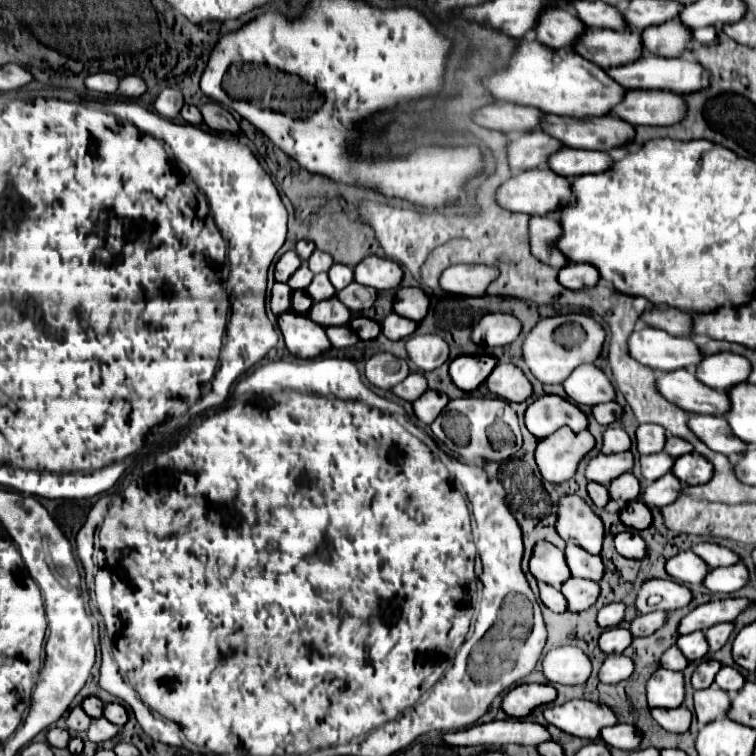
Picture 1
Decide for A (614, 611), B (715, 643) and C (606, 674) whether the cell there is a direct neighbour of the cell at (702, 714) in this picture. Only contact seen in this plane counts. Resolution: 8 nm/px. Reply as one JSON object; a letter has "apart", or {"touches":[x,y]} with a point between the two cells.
{"A":"apart","B":"apart","C":"apart"}

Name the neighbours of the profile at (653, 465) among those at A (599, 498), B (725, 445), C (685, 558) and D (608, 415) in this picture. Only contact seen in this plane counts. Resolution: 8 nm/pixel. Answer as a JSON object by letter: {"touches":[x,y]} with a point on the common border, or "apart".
{"A":"apart","B":"apart","C":"apart","D":"apart"}

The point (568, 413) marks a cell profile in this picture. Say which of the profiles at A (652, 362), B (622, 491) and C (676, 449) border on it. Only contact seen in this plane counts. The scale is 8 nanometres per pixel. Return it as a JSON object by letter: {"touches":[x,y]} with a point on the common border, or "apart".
{"A":"apart","B":"apart","C":"apart"}

